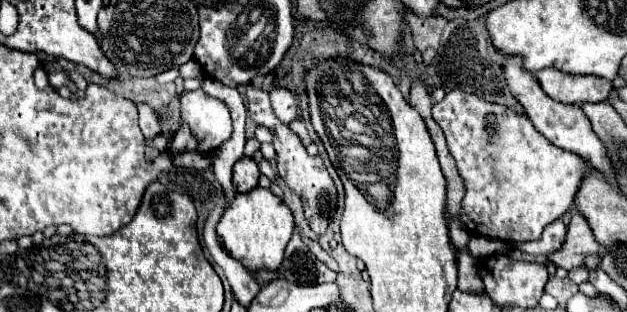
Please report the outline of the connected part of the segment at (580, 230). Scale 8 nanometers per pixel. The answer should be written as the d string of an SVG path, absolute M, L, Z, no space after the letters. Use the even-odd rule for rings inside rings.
M576 211L570 219L570 225L566 229L566 239L560 247L560 251L550 253L548 261L556 263L558 267L572 269L576 265L584 265L584 255L596 255L600 257L600 245L596 243L588 221Z

